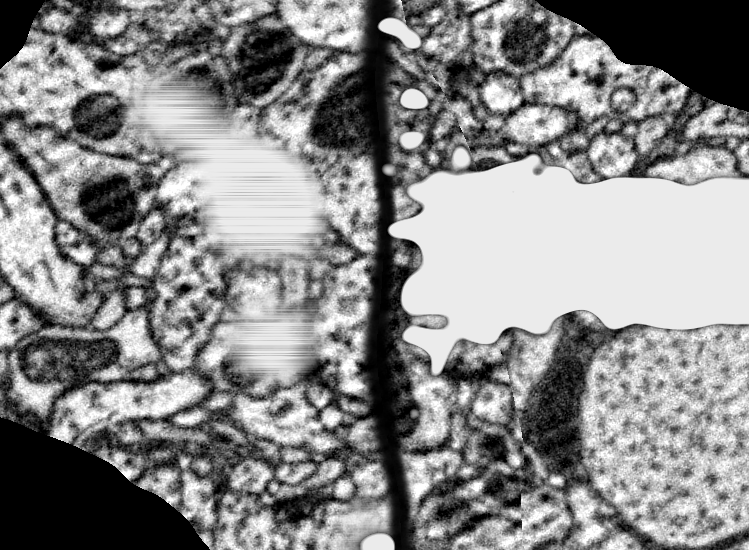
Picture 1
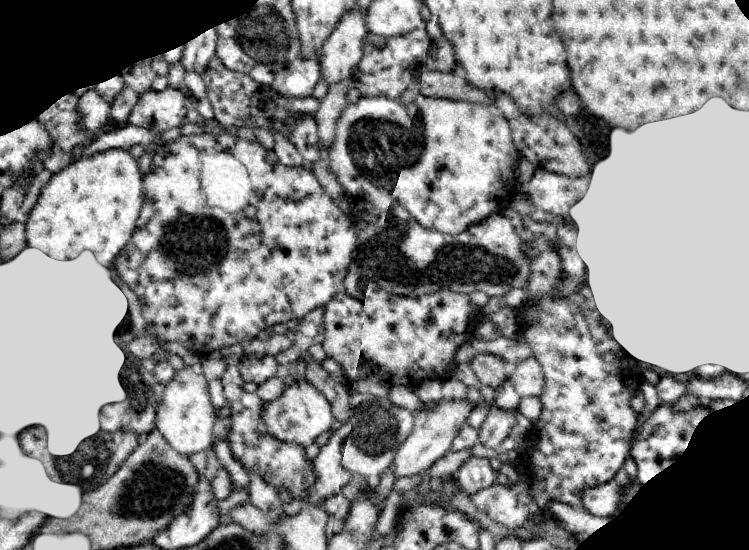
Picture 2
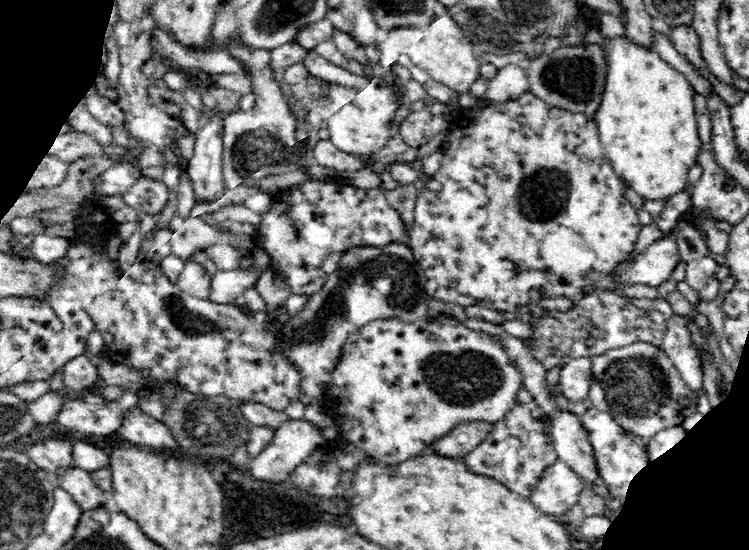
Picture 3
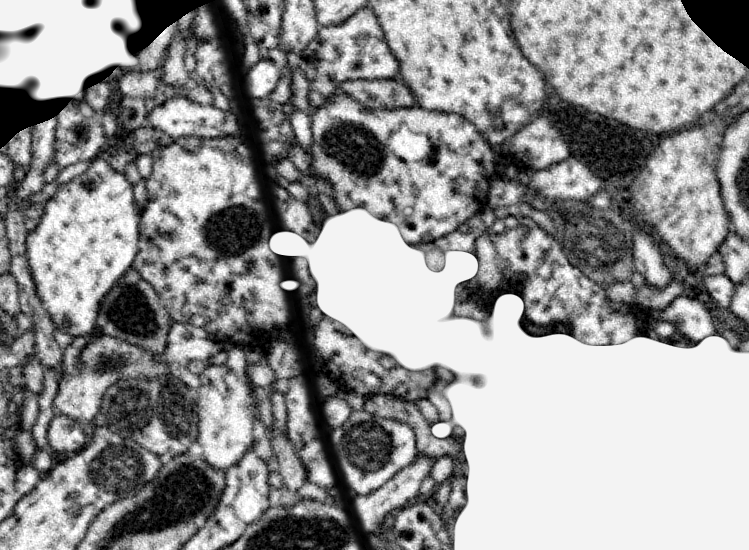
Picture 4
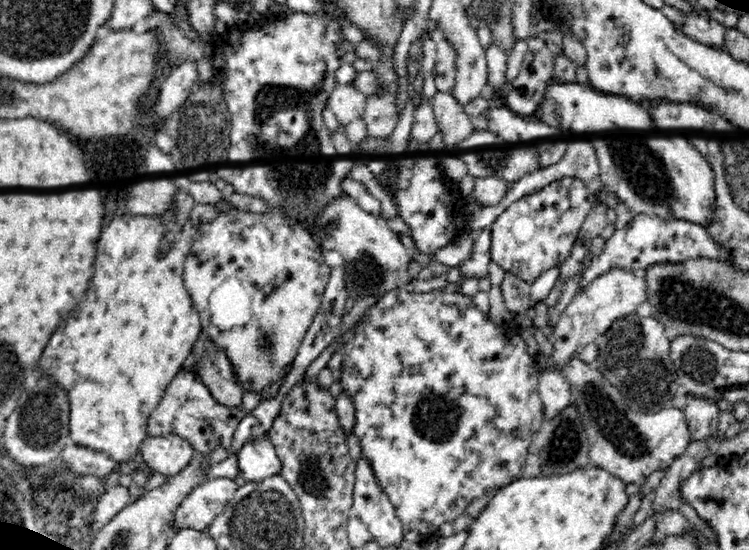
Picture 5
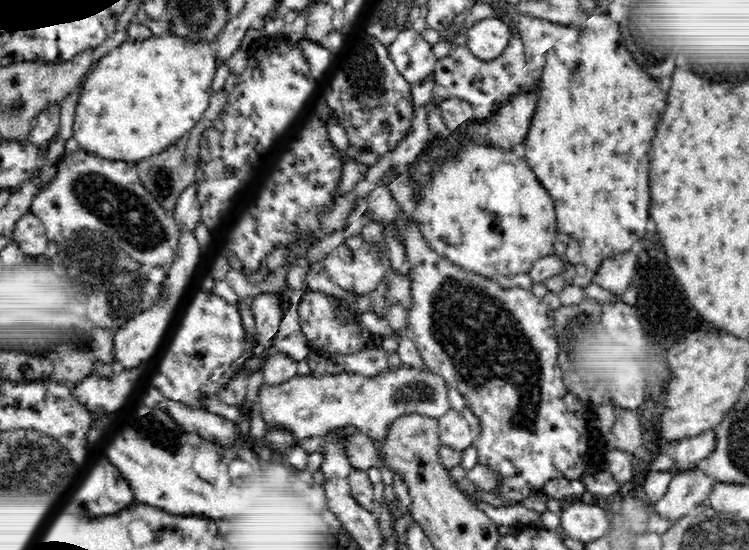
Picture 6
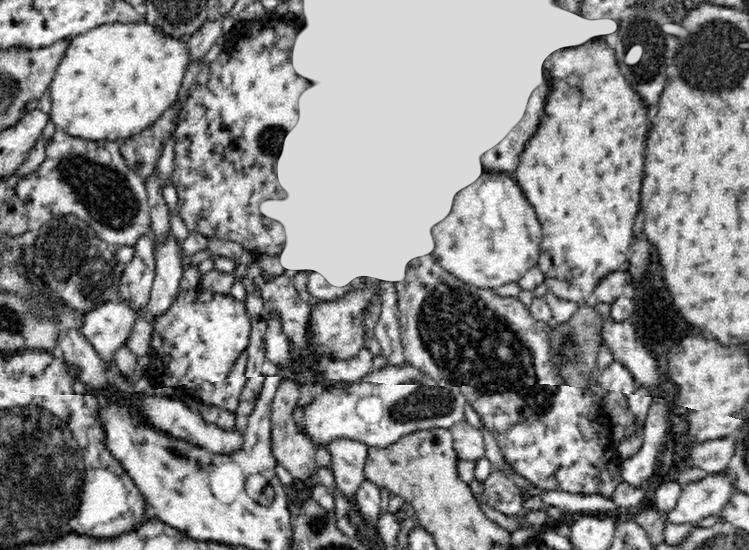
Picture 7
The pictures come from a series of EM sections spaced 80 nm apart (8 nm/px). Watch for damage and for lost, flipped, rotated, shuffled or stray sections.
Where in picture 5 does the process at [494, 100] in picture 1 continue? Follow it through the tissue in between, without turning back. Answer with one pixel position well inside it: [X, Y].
[256, 460]

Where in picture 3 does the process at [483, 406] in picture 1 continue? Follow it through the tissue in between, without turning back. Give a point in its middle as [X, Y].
[292, 442]

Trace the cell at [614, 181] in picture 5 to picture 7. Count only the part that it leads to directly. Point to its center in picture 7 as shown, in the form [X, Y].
[204, 495]

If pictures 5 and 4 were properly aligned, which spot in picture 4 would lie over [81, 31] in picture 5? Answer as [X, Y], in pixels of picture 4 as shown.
[747, 197]

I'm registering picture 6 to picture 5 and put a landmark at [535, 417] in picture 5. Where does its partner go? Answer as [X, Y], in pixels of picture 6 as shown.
[198, 196]

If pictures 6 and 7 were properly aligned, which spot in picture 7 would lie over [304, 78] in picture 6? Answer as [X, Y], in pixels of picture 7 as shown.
[284, 57]

